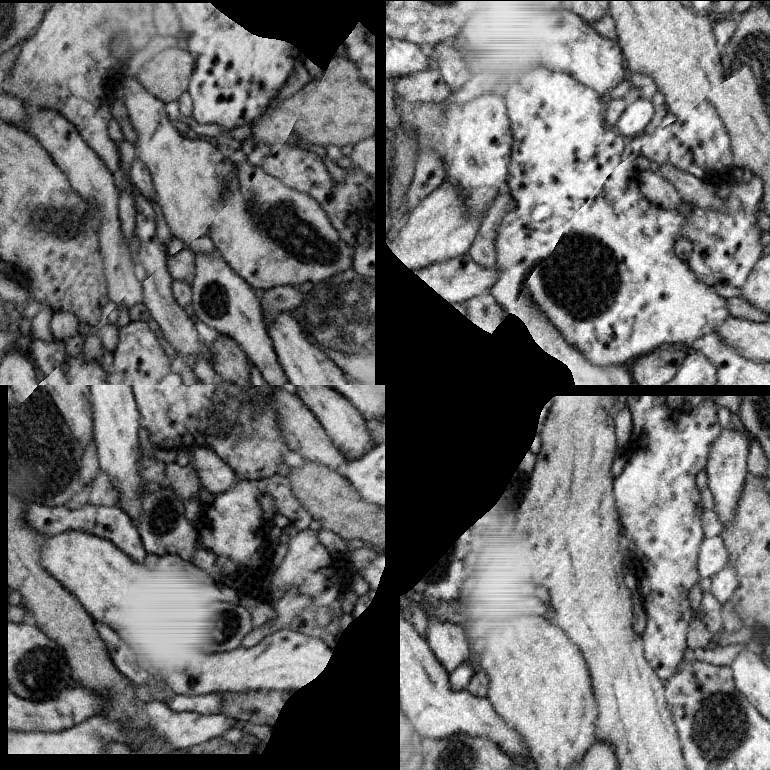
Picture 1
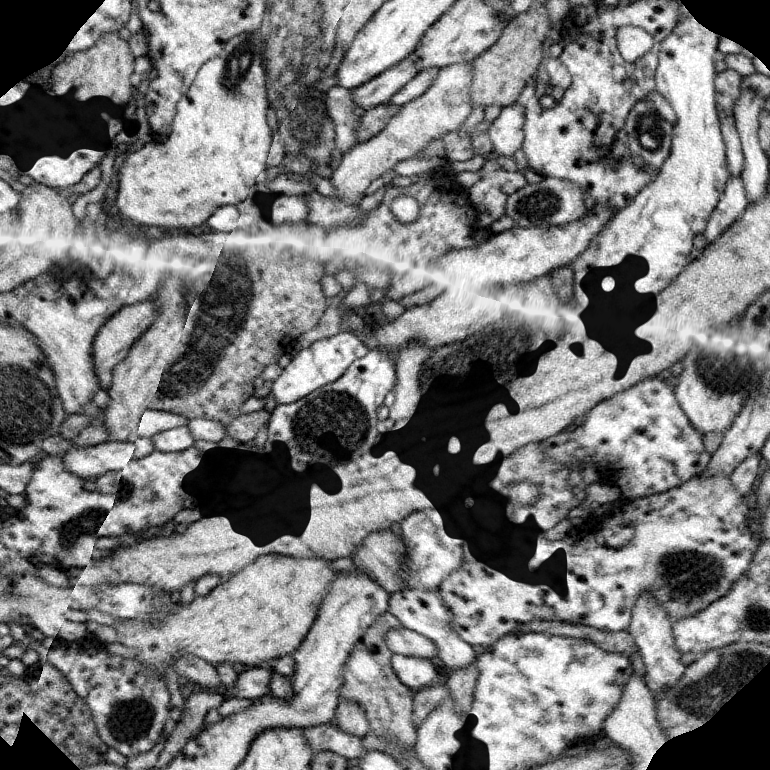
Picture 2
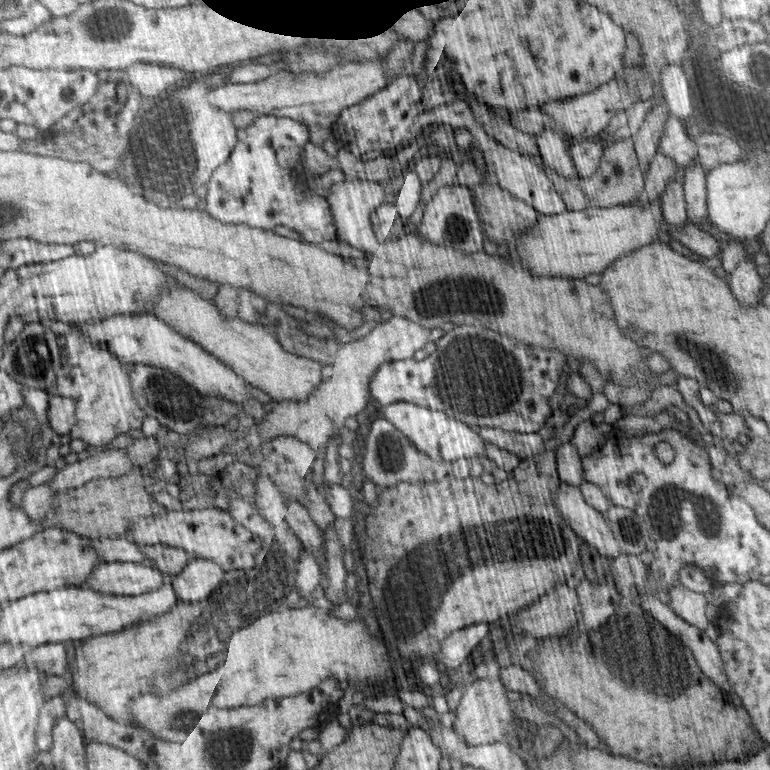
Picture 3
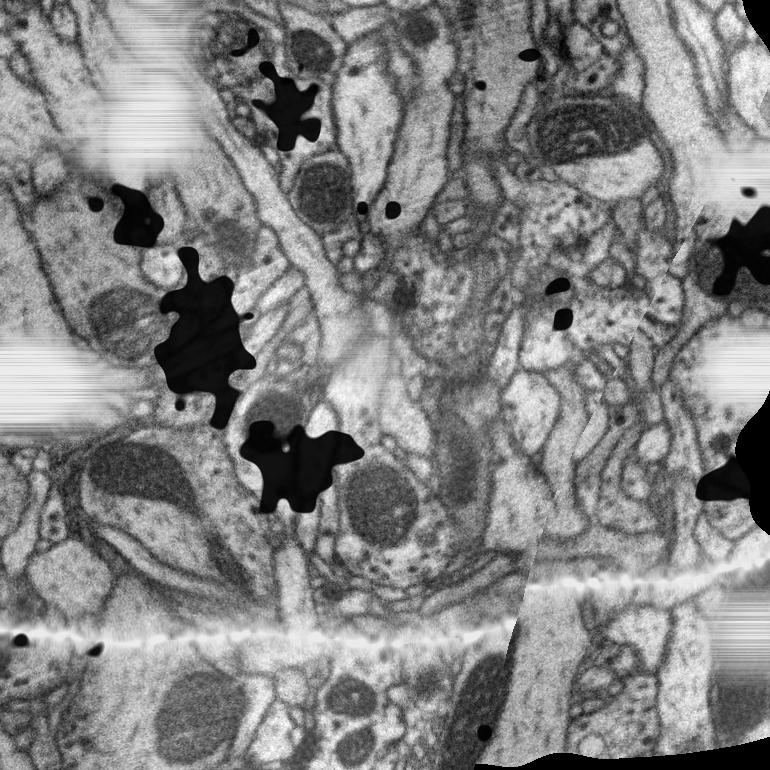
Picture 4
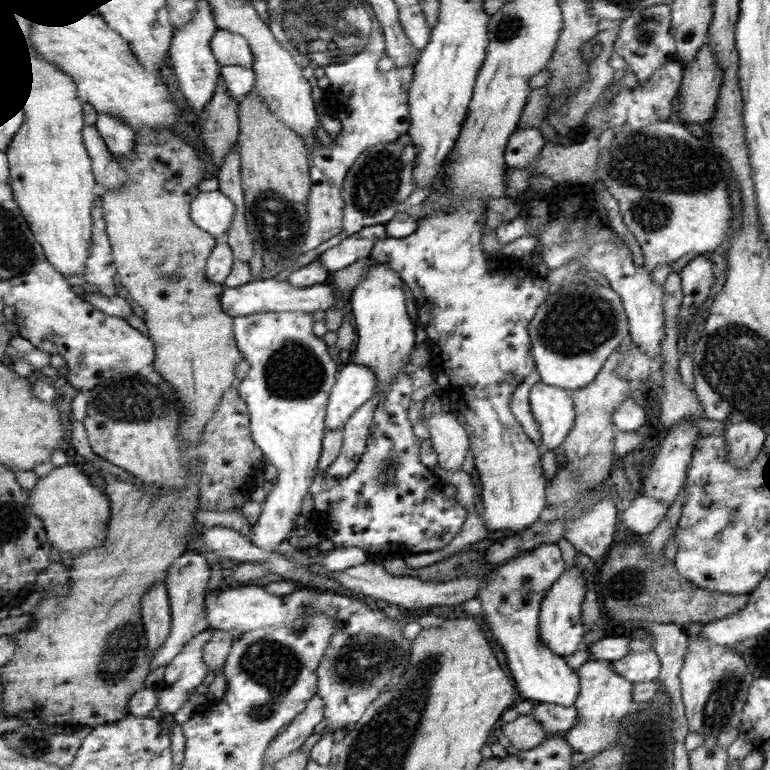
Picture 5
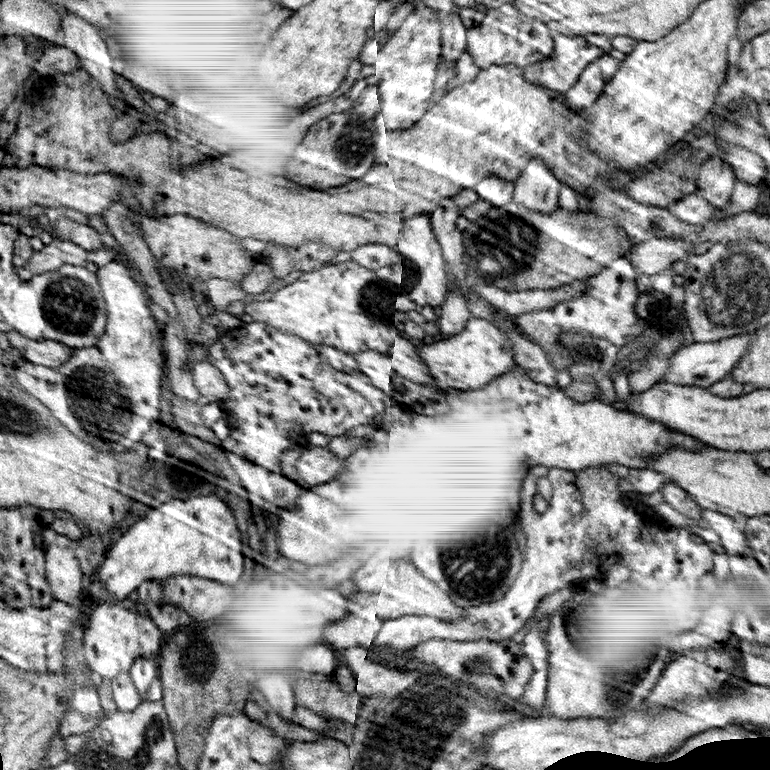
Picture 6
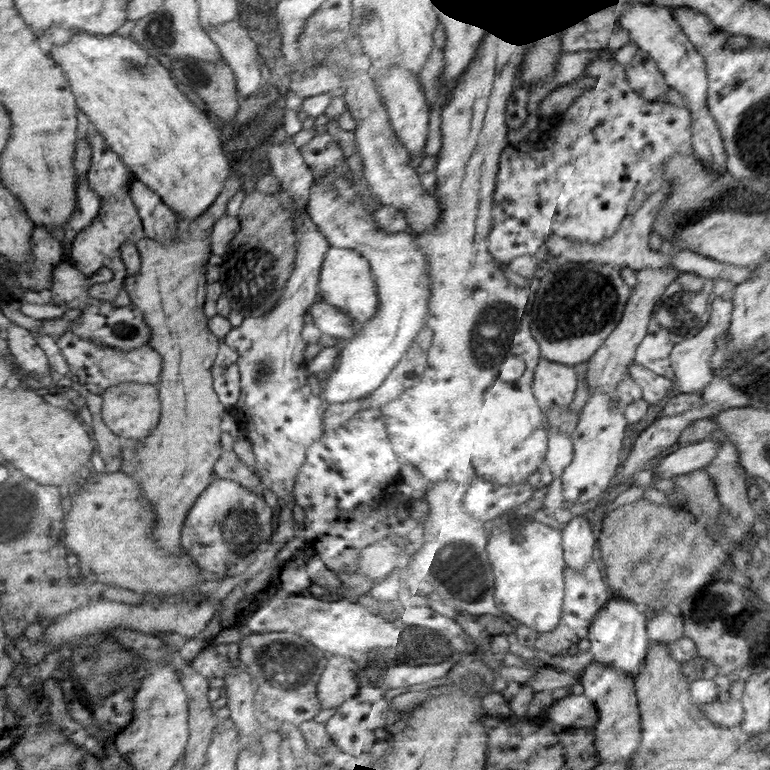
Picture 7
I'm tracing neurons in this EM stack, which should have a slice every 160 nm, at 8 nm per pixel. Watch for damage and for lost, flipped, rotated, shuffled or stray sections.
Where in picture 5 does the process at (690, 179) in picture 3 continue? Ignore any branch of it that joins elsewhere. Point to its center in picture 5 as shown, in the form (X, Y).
(642, 666)

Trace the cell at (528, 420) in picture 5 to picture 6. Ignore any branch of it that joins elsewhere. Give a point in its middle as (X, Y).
(324, 576)

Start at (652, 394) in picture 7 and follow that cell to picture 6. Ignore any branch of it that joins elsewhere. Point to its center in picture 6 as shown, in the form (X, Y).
(589, 524)

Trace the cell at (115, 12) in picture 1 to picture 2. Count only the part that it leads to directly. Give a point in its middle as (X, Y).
(63, 323)

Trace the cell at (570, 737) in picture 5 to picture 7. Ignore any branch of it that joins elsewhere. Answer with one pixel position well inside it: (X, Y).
(617, 639)

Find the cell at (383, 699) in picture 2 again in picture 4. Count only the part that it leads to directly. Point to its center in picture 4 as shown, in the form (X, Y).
(614, 510)

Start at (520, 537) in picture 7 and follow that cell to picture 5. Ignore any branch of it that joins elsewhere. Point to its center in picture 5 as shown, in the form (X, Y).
(512, 597)

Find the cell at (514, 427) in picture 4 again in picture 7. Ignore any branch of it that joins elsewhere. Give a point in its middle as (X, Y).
(554, 384)

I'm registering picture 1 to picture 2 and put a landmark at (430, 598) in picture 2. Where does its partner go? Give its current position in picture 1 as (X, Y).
(546, 62)

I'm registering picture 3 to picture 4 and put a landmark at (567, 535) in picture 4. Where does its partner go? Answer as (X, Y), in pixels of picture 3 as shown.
(593, 237)

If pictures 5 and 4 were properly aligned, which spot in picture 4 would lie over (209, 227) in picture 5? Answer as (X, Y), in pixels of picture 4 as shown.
(168, 281)

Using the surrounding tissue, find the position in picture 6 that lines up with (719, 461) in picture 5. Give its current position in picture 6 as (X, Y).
(322, 742)

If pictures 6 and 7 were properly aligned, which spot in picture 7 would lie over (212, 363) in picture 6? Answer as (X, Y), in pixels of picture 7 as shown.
(337, 557)

